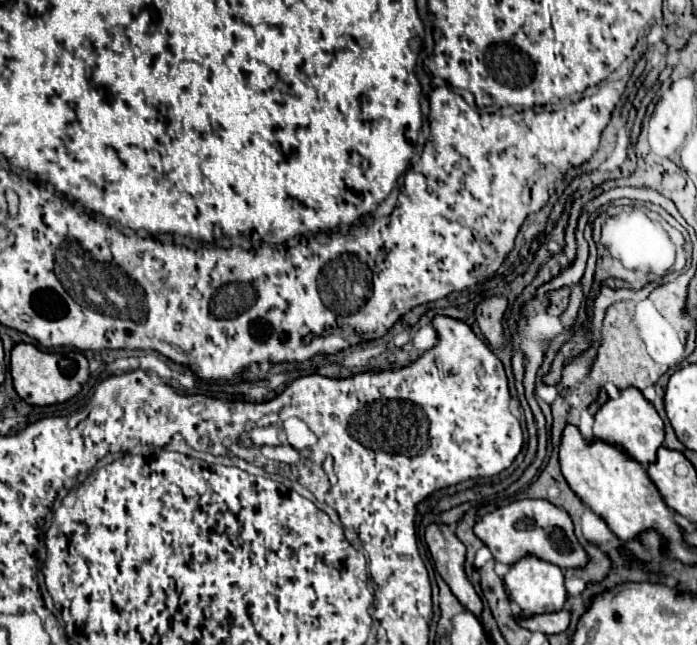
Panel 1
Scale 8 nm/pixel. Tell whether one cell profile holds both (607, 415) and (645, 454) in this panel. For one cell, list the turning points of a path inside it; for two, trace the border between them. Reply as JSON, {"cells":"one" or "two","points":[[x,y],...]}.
{"cells":"one","points":[[629,432]]}

